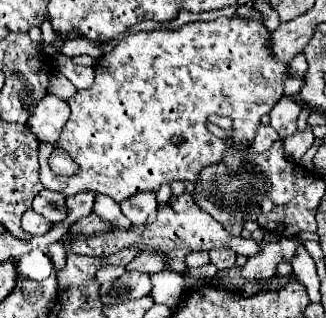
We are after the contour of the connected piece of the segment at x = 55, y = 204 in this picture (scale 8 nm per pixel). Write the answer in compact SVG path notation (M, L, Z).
M40 191L32 203L32 209L40 215L44 215L48 221L52 223L62 223L68 215L68 207L66 207L66 197L54 191Z

